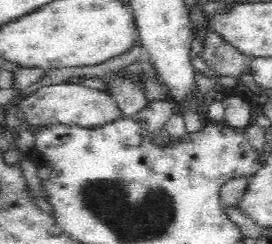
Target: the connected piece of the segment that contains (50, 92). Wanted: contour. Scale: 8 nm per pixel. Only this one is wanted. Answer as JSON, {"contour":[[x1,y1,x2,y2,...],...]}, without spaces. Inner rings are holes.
{"contour":[[72,81,40,87,20,100,20,109,24,118,33,127,48,124,81,125,83,128,95,128,123,118,121,109,113,97,104,91,92,89]]}

